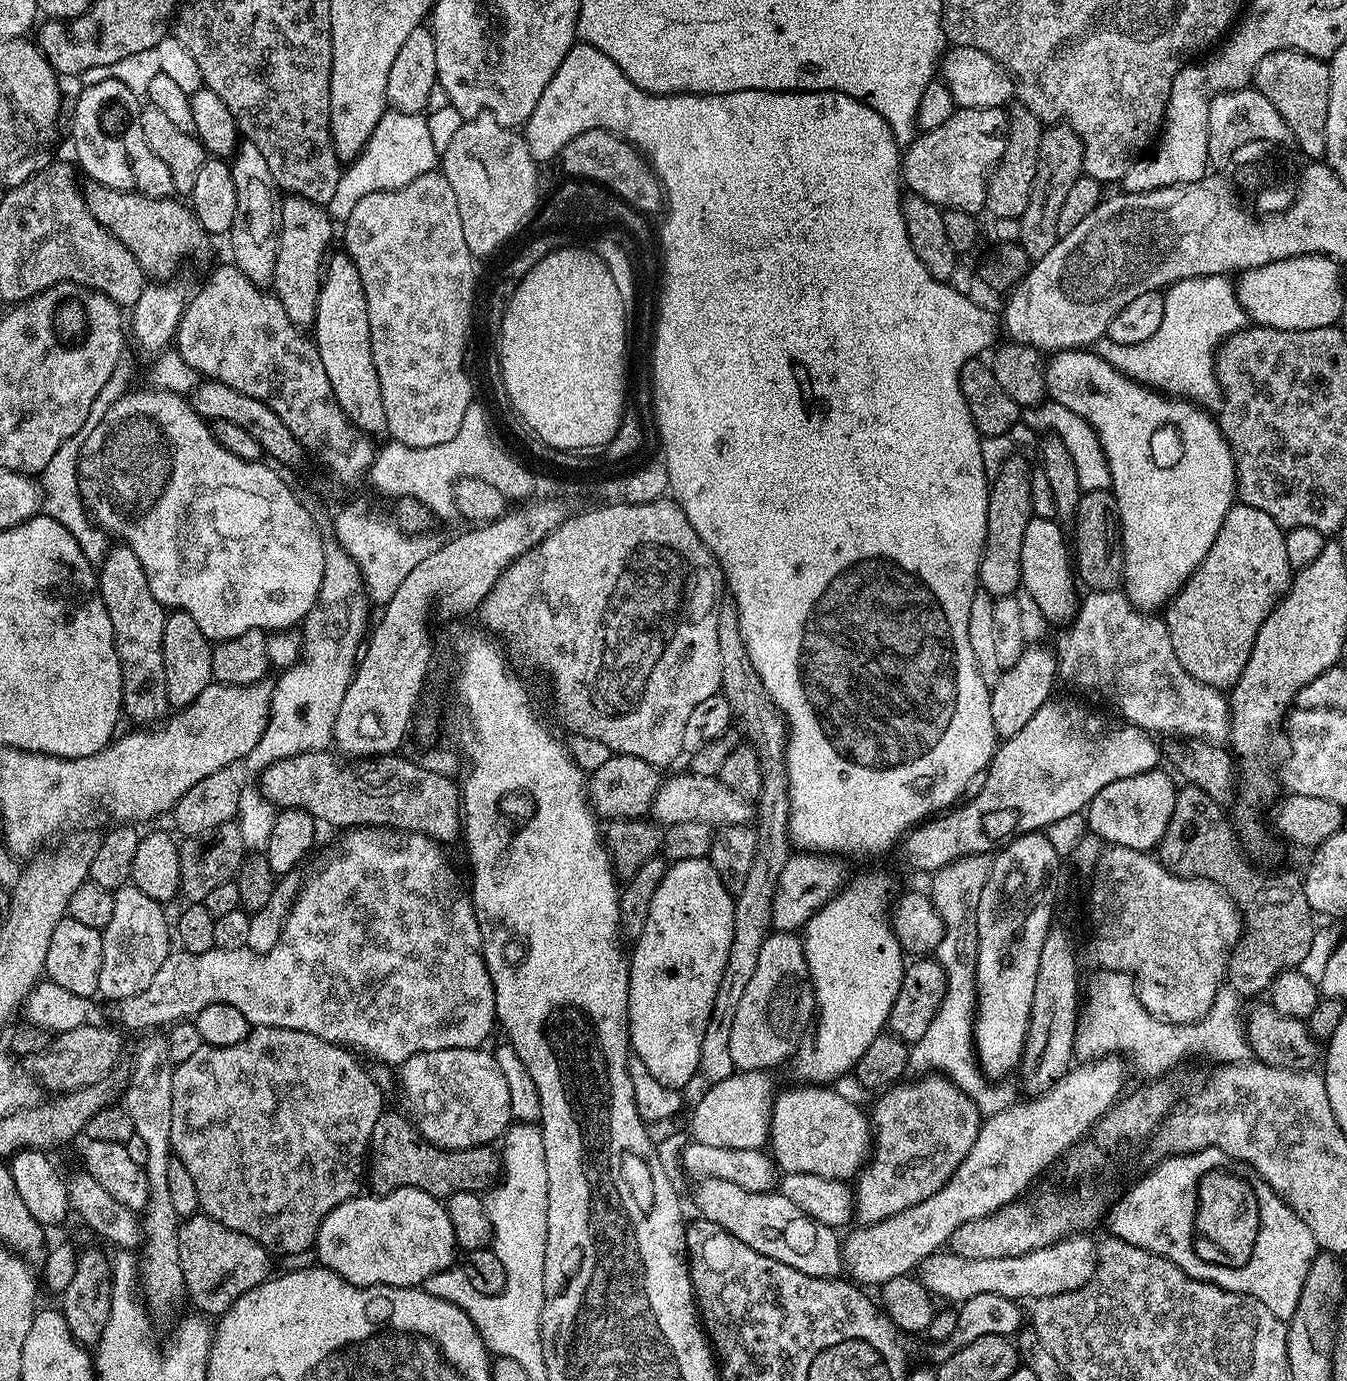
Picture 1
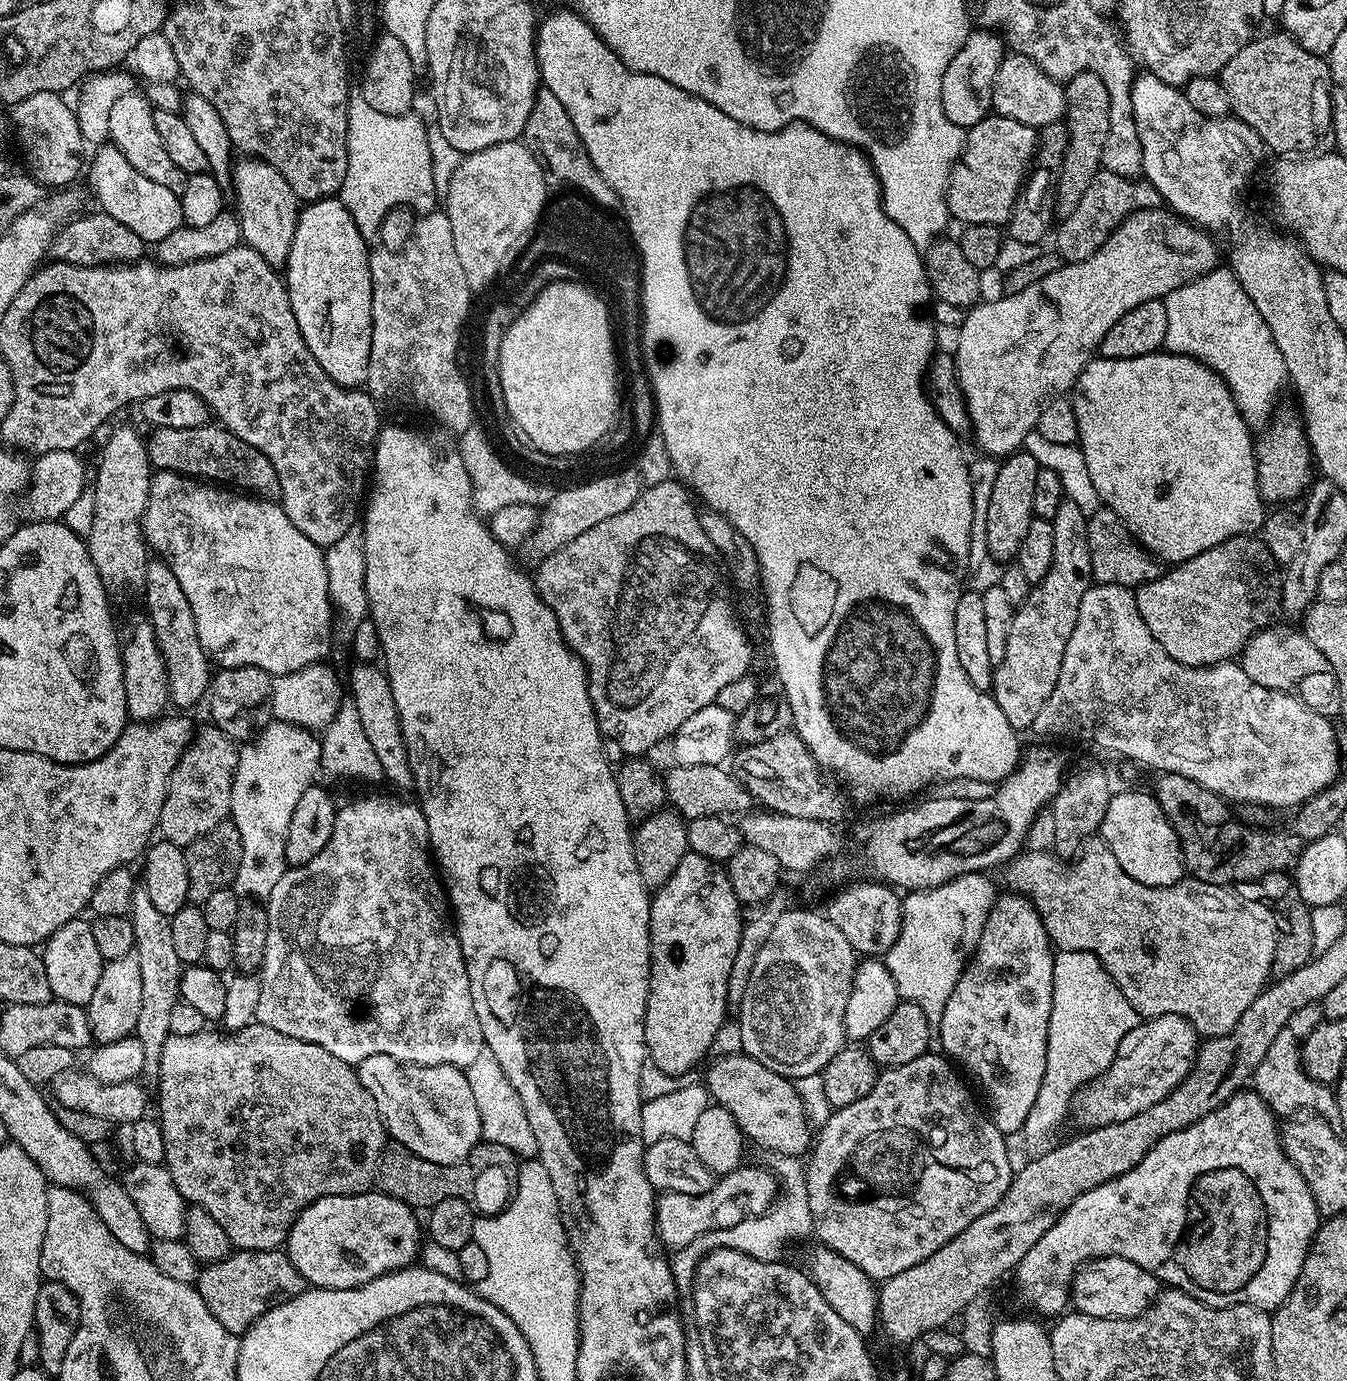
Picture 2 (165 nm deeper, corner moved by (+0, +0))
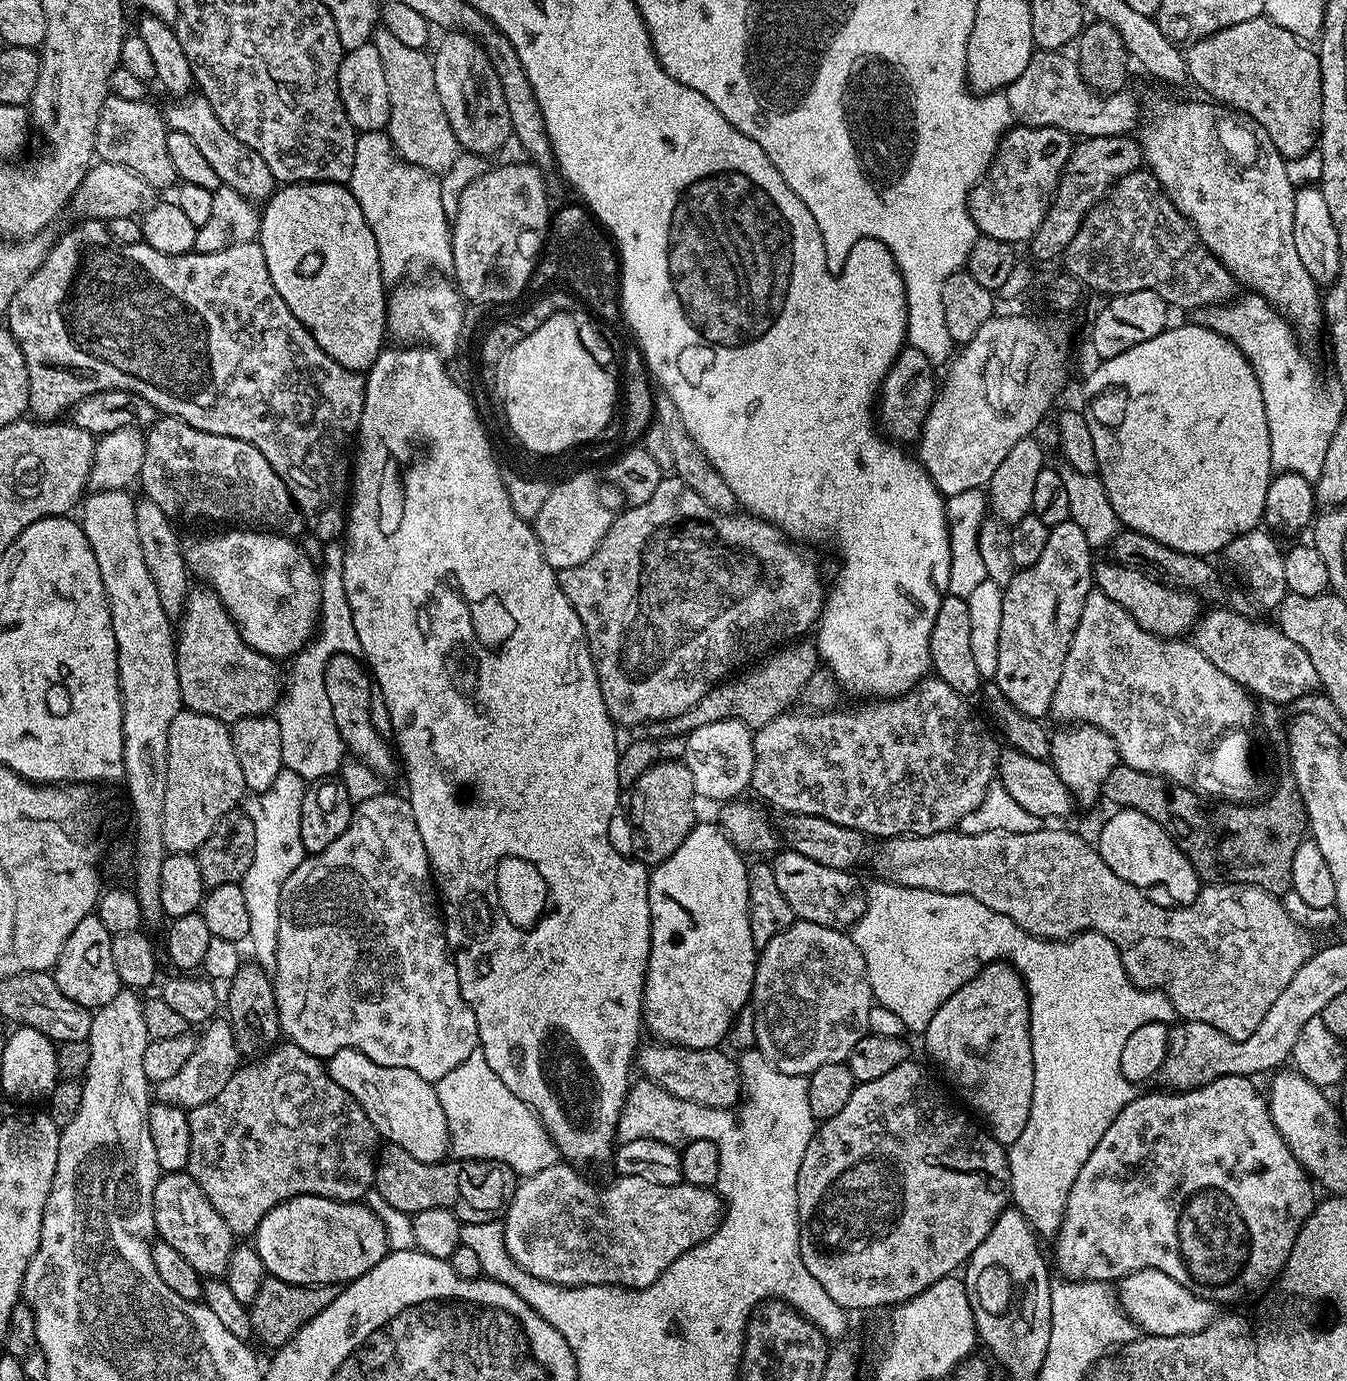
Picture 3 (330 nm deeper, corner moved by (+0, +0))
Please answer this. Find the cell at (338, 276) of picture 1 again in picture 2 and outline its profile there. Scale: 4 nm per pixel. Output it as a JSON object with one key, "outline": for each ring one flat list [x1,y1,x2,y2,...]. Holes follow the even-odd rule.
{"outline":[[339,199,313,200,301,207,286,265,290,306,310,354,318,358,318,366,346,389,368,382,372,341,369,251,350,211]]}

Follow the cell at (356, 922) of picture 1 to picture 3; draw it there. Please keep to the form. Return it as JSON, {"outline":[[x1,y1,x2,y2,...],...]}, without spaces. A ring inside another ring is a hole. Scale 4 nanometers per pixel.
{"outline":[[381,794,355,805,350,826,346,826,346,830,342,830,342,834,334,838,334,842,330,842,326,850,309,855,290,874,282,886,275,954,274,987,280,1031,291,1043,306,1050,306,1054,327,1058,338,1054,338,1050,357,1048,362,1054,366,1054,366,1058,378,1062,378,1066,414,1070,421,1081,435,1082,450,1074,454,1066,466,1062,466,1058,477,1051,480,1043,478,1022,474,1018,474,1010,466,1002,466,998,462,998,456,961,450,955,442,908,438,903,438,889,432,879,432,868,428,865,426,846,422,842,422,834,418,834,414,810,403,795]]}

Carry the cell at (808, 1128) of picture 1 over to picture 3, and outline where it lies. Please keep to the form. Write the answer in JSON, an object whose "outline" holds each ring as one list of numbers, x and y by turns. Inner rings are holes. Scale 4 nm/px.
{"outline":[[663,1042,645,1043,638,1052,638,1072,643,1079,651,1080,662,1090,694,1102,701,1108,735,1109,742,1100,742,1081,740,1066,726,1053,714,1048,683,1048,677,1044]]}

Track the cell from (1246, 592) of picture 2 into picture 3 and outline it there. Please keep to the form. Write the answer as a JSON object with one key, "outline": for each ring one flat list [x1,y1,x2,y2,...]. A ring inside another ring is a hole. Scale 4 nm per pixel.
{"outline":[[1107,562,1108,564,1097,563,1094,568,1094,584,1110,602,1118,602,1138,626,1144,630,1165,638,1184,638,1195,629,1201,615,1202,603,1199,595,1182,592,1179,587,1164,584,1161,580,1150,578,1142,574,1142,570,1134,570,1125,564]]}

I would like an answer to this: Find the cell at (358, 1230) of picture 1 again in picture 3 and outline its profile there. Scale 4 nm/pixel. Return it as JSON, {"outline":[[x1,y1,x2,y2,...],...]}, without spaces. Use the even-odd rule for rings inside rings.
{"outline":[[296,1196,293,1200,287,1200,278,1206,274,1206,274,1210,270,1210,270,1214,266,1214,266,1218,262,1218,262,1222,256,1228,254,1247,256,1253,262,1258,264,1271,268,1276,276,1276,282,1282,290,1282,291,1284,339,1284,341,1286,358,1279,374,1266,378,1266,378,1262,382,1262,382,1258,387,1256,390,1251,387,1232,384,1229,383,1223,368,1208,366,1203,345,1202,343,1200,331,1200,330,1198,318,1198,317,1196]]}

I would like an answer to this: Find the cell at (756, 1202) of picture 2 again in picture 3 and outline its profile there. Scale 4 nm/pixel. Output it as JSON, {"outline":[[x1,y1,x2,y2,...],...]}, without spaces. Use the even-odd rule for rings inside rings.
{"outline":[[561,1162,550,1166,546,1170,538,1170,538,1174,525,1176,517,1183,516,1192,506,1205,506,1211,502,1216,502,1225,504,1229,504,1245,510,1254,510,1258,522,1270,534,1274,534,1278,542,1278,551,1284,561,1284,567,1288,581,1288,591,1284,616,1284,619,1288,638,1289,645,1288,656,1283,660,1275,668,1269,670,1262,682,1258,686,1250,706,1242,718,1230,721,1220,724,1219,724,1209,726,1207,723,1200,720,1199,719,1192,712,1188,699,1188,693,1184,683,1182,674,1186,662,1186,642,1178,633,1176,617,1175,616,1180,612,1180,604,1189,595,1188,586,1177,583,1176,579,1167,573,1166,567,1162]]}

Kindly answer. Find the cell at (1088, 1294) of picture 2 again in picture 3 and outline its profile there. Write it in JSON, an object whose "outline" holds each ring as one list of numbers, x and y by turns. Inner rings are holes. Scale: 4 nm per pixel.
{"outline":[[1138,1270,1134,1274,1124,1277,1118,1284,1118,1295,1120,1303,1124,1305,1124,1312,1136,1324,1137,1329,1150,1336,1181,1336,1182,1334,1198,1334,1198,1330,1206,1330,1206,1326,1210,1326,1210,1322,1214,1322,1218,1315,1218,1308,1213,1301,1202,1298,1198,1294,1194,1294,1190,1290,1186,1290,1186,1286,1182,1286,1182,1282,1174,1282,1174,1278,1170,1278,1170,1274,1162,1274,1162,1270]]}

